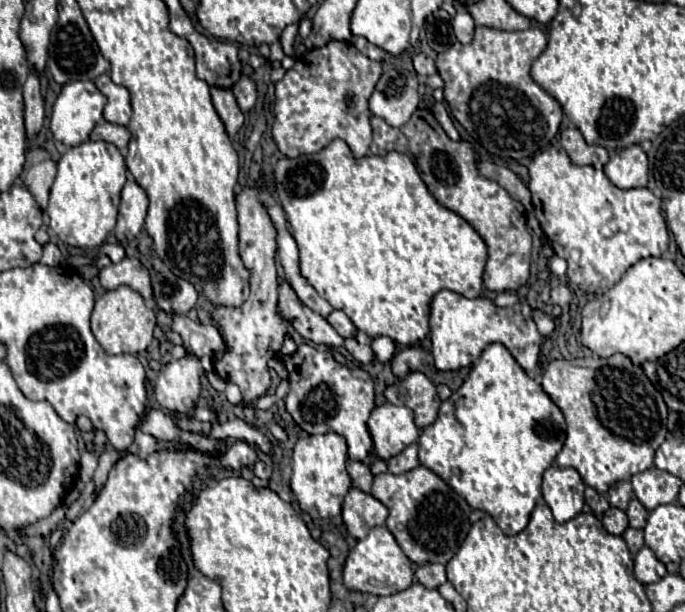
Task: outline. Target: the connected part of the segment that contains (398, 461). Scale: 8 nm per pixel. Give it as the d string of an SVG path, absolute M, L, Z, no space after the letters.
M412 443L400 455L388 461L388 471L398 475L398 473L408 473L410 469L416 469L418 465L420 465L418 463L418 443Z

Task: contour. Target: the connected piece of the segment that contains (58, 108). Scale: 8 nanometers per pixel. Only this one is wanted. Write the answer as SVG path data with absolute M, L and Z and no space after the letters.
M72 81L66 83L54 103L52 109L52 135L54 139L62 141L68 147L80 145L90 137L90 131L96 127L96 123L102 119L102 109L106 105L106 97L96 89L96 85L92 81Z

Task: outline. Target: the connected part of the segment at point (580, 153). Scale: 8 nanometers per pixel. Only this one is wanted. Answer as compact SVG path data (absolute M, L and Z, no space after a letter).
M576 127L564 129L560 143L574 165L594 165L594 161L604 165L608 161L606 149L600 145L588 145Z

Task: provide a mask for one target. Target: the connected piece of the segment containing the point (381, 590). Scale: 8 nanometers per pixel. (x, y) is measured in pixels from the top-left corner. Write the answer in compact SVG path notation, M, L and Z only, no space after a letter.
M374 527L370 533L356 543L356 547L350 551L346 565L344 565L344 585L354 591L372 593L372 595L392 595L398 591L404 591L412 585L414 573L410 567L410 559L396 543L394 535L388 531L388 527Z

